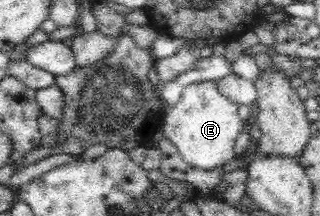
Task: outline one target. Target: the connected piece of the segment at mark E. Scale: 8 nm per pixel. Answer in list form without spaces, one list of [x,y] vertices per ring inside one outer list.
[[[201,80],[186,85],[177,101],[163,118],[164,136],[172,141],[191,167],[215,169],[238,157],[234,144],[245,125],[239,118],[238,105],[220,93],[218,80]]]

